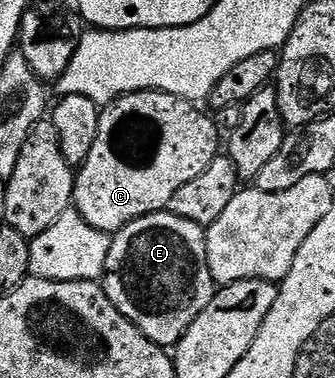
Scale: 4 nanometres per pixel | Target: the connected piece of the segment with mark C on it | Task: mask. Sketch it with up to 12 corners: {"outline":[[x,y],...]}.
{"outline":[[155,89],[101,110],[73,208],[111,235],[220,155],[218,122]]}

